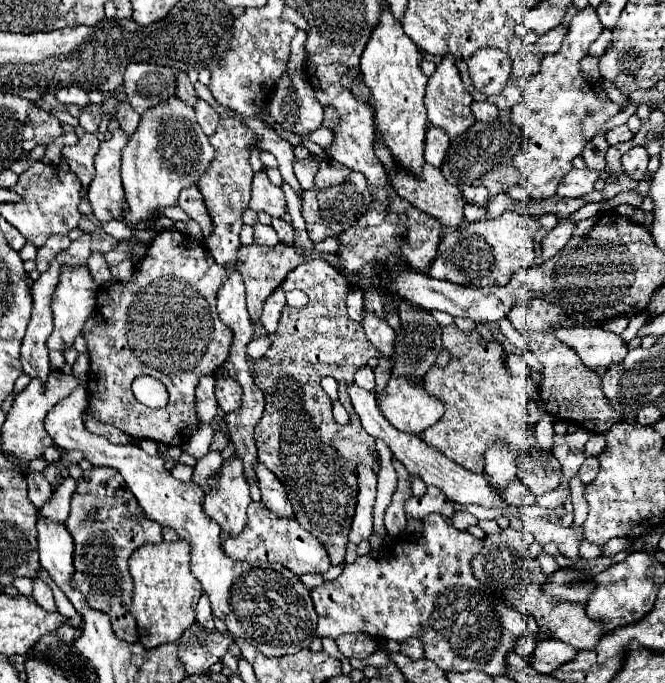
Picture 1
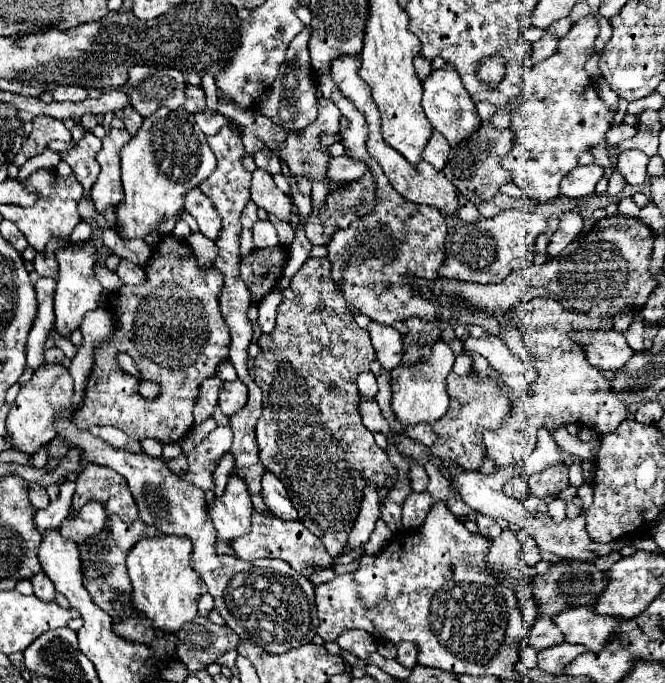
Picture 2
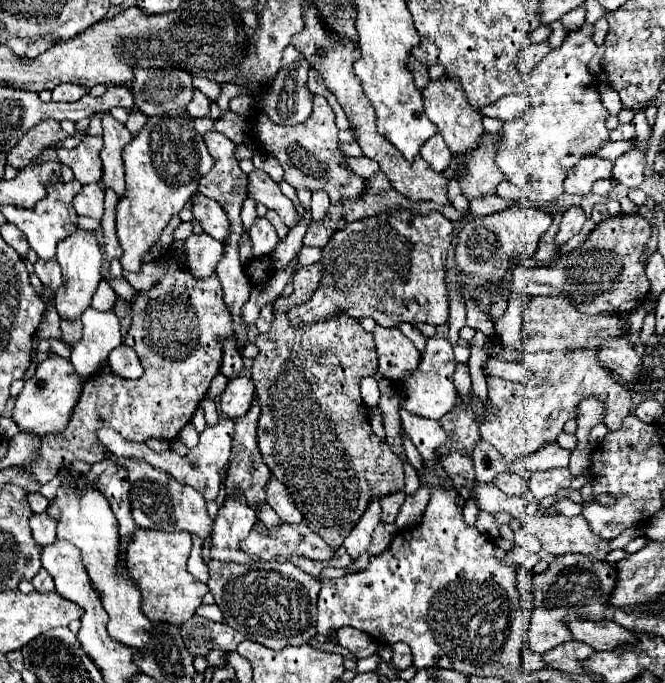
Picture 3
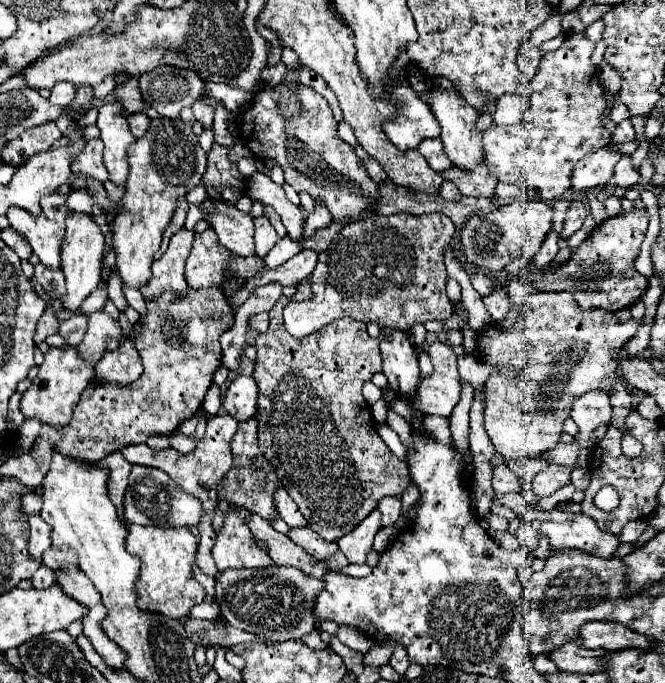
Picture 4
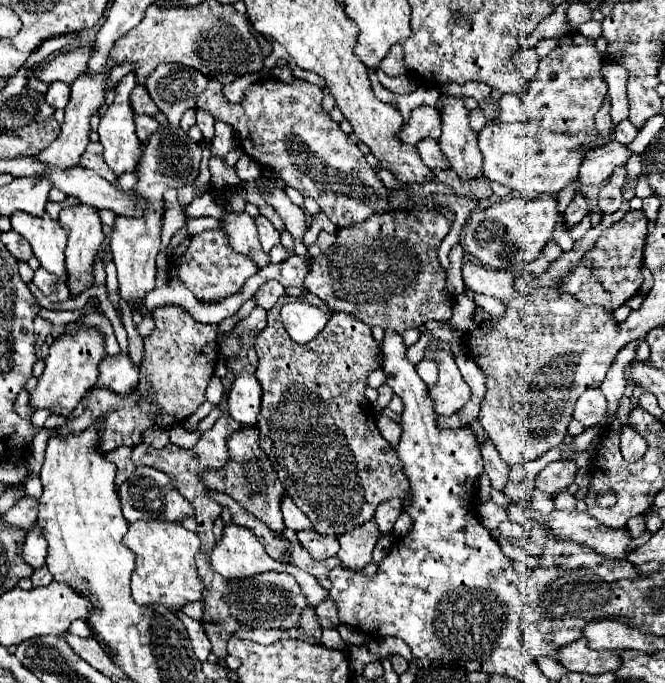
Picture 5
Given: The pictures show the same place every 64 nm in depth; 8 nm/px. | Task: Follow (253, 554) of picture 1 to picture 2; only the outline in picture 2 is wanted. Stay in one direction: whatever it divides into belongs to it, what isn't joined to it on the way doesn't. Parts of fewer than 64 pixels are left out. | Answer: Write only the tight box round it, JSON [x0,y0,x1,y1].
[232,508,334,572]

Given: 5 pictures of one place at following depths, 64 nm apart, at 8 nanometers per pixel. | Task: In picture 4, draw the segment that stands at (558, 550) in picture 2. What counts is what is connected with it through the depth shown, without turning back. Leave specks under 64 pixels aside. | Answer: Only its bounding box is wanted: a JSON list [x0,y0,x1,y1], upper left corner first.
[530,510,618,558]

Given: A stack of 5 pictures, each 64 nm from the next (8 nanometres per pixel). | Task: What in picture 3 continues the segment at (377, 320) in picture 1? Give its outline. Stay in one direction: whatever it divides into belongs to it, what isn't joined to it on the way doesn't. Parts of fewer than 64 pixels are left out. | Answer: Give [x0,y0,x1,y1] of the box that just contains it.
[374,324,420,382]

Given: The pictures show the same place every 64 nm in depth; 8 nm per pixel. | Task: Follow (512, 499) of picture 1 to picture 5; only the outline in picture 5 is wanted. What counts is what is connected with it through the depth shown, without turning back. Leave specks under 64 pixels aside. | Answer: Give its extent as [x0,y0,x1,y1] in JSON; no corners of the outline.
[482,440,510,492]

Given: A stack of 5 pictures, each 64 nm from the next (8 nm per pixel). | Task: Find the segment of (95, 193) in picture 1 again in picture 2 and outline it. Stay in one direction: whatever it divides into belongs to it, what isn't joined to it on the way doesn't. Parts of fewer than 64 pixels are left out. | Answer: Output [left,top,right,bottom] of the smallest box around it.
[90,130,130,214]

